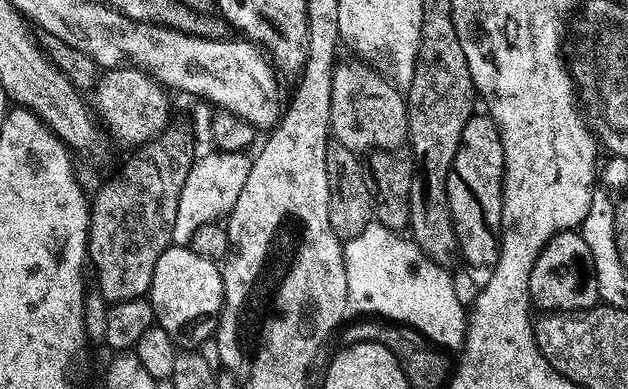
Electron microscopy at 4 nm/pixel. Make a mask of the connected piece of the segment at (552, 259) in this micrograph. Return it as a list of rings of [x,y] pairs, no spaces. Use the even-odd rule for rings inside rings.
[[[580,230],[561,231],[539,253],[535,269],[531,269],[529,298],[542,307],[545,313],[584,313],[598,306],[596,273],[591,250],[581,236]]]

